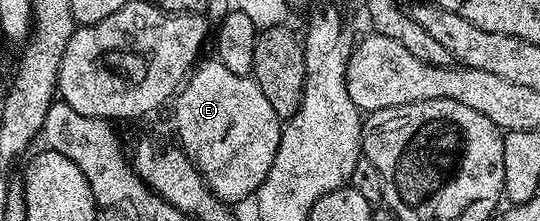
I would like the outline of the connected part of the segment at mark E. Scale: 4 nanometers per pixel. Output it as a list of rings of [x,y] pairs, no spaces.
[[[216,58],[204,60],[189,73],[171,104],[179,144],[220,200],[250,199],[275,162],[283,120],[271,110],[252,75],[231,74]]]

